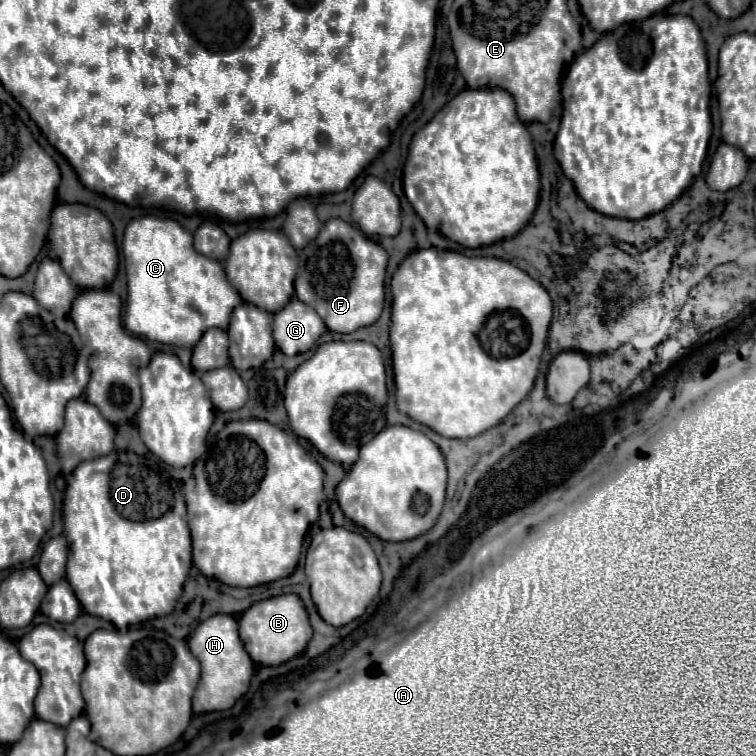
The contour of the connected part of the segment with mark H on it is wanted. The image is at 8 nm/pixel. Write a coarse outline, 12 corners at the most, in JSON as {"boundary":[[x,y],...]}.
{"boundary":[[215,614],[187,644],[201,662],[193,712],[229,710],[253,660],[237,620]]}

